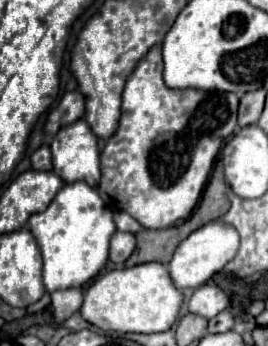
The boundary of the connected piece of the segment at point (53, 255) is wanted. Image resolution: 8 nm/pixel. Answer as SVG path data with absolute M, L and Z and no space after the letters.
M82 180L66 184L44 212L32 214L28 228L42 250L44 284L48 292L62 288L82 288L92 278L96 278L108 262L110 238L116 232L112 210L104 204L96 188Z

